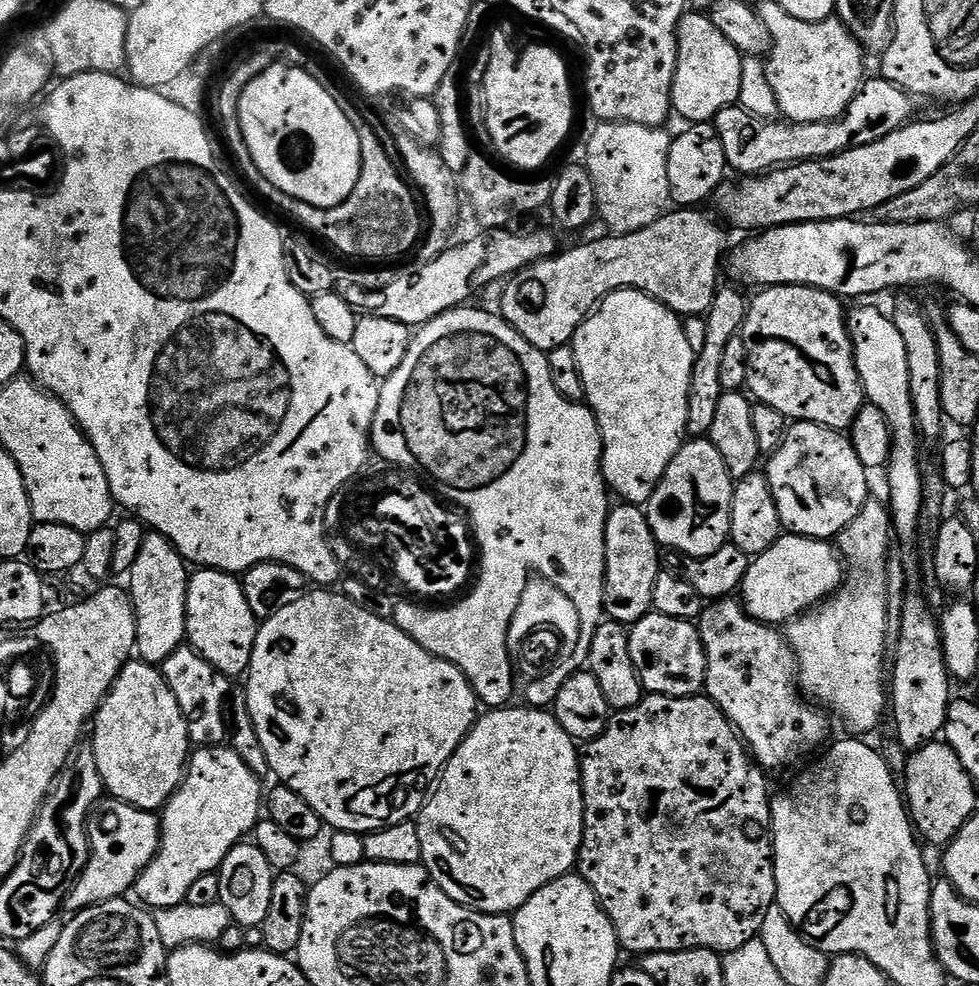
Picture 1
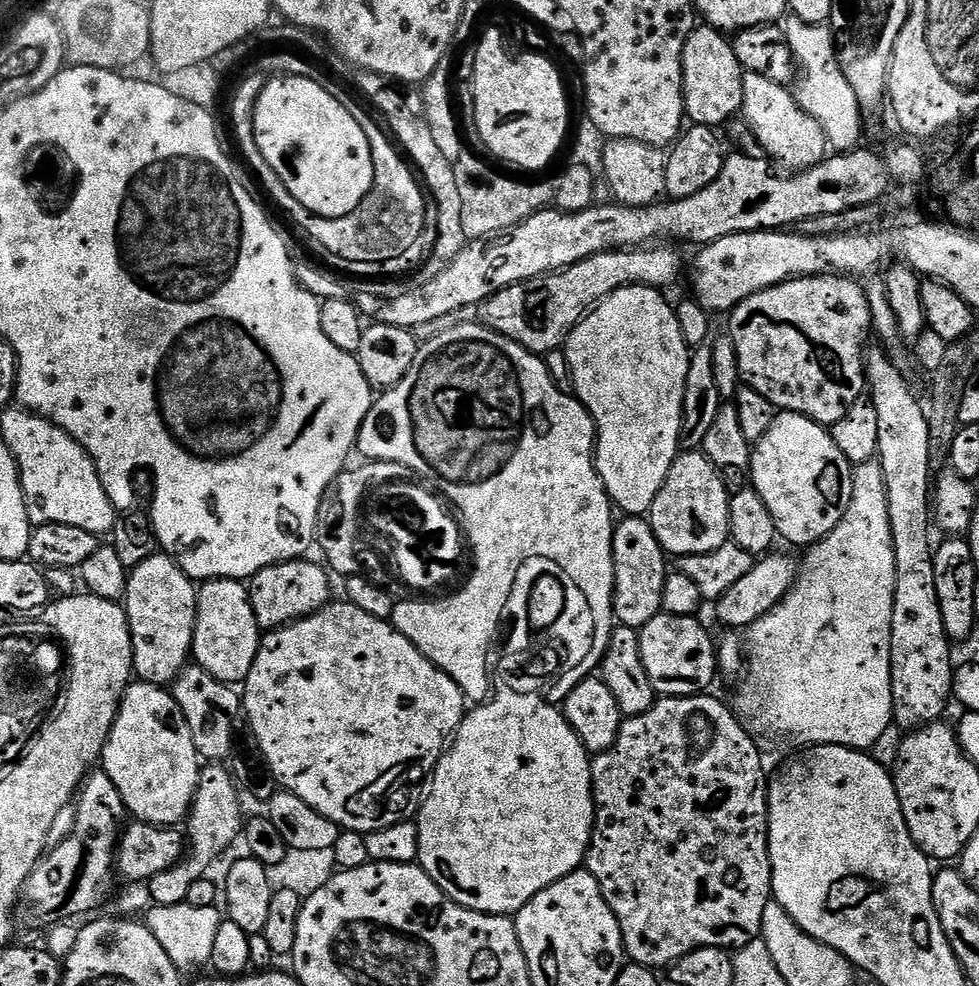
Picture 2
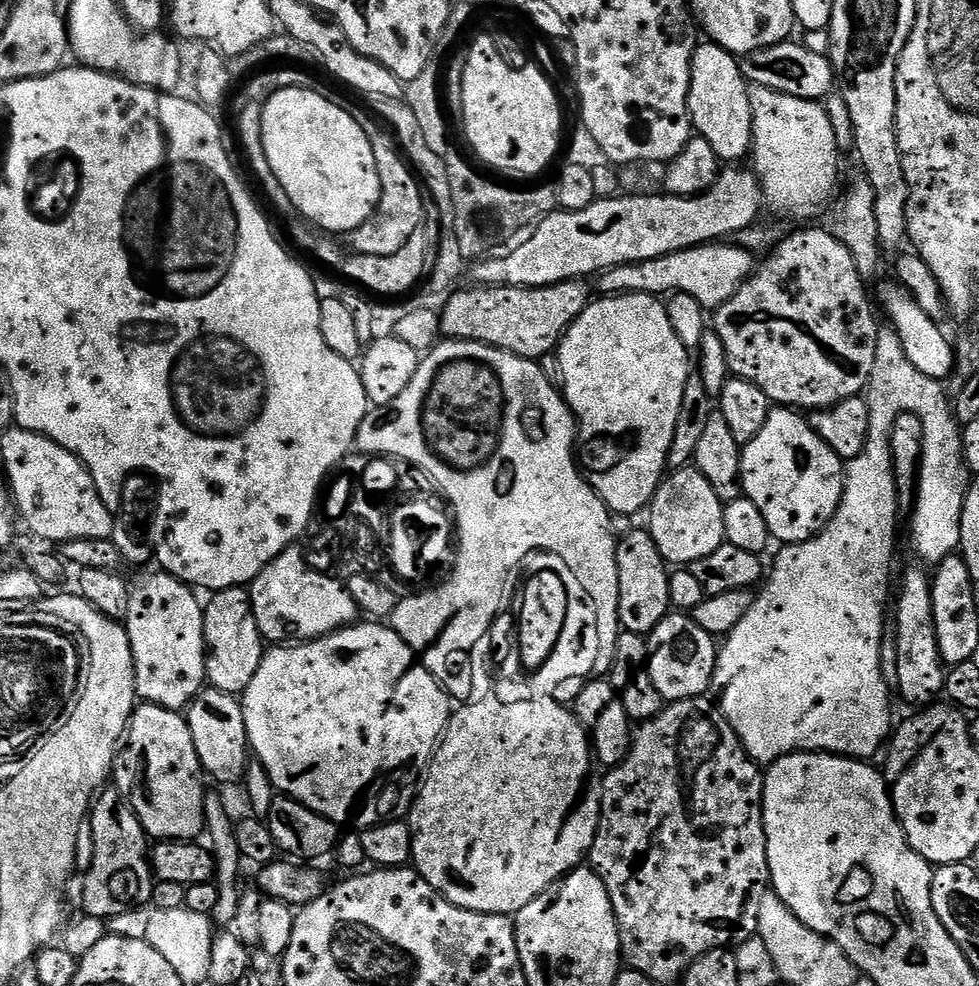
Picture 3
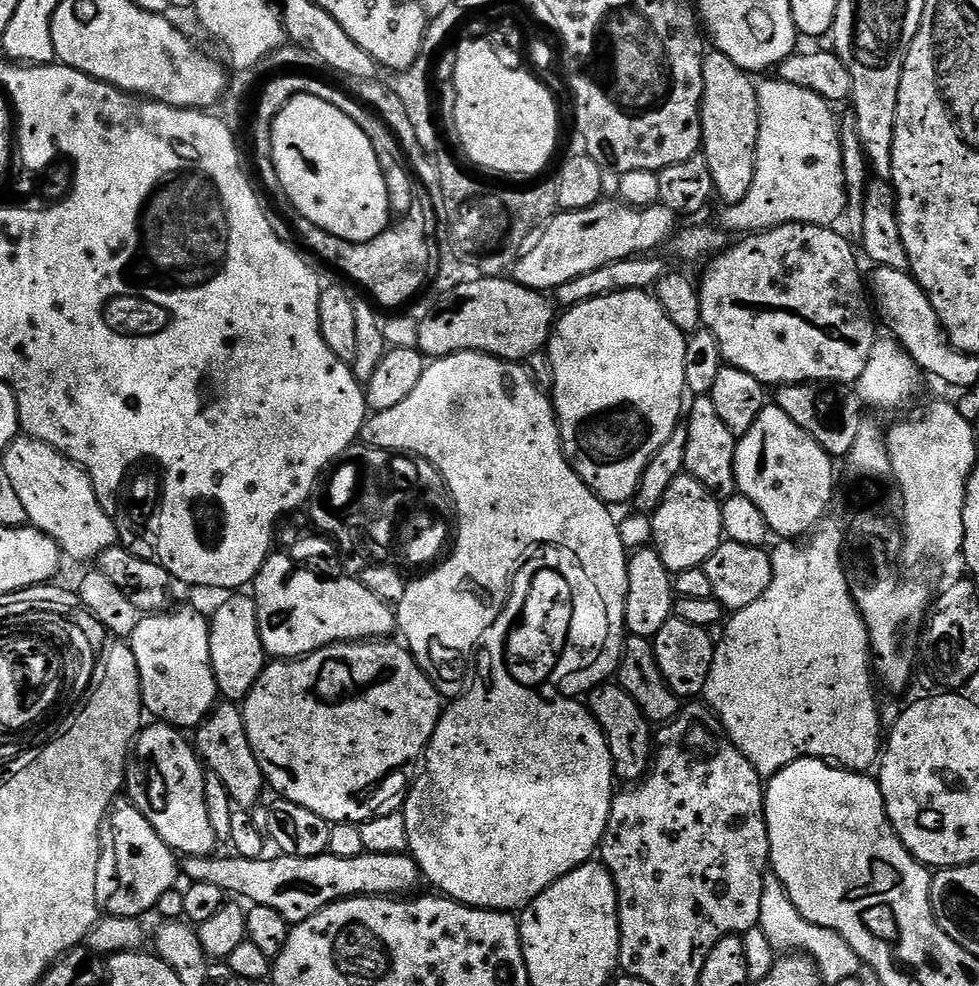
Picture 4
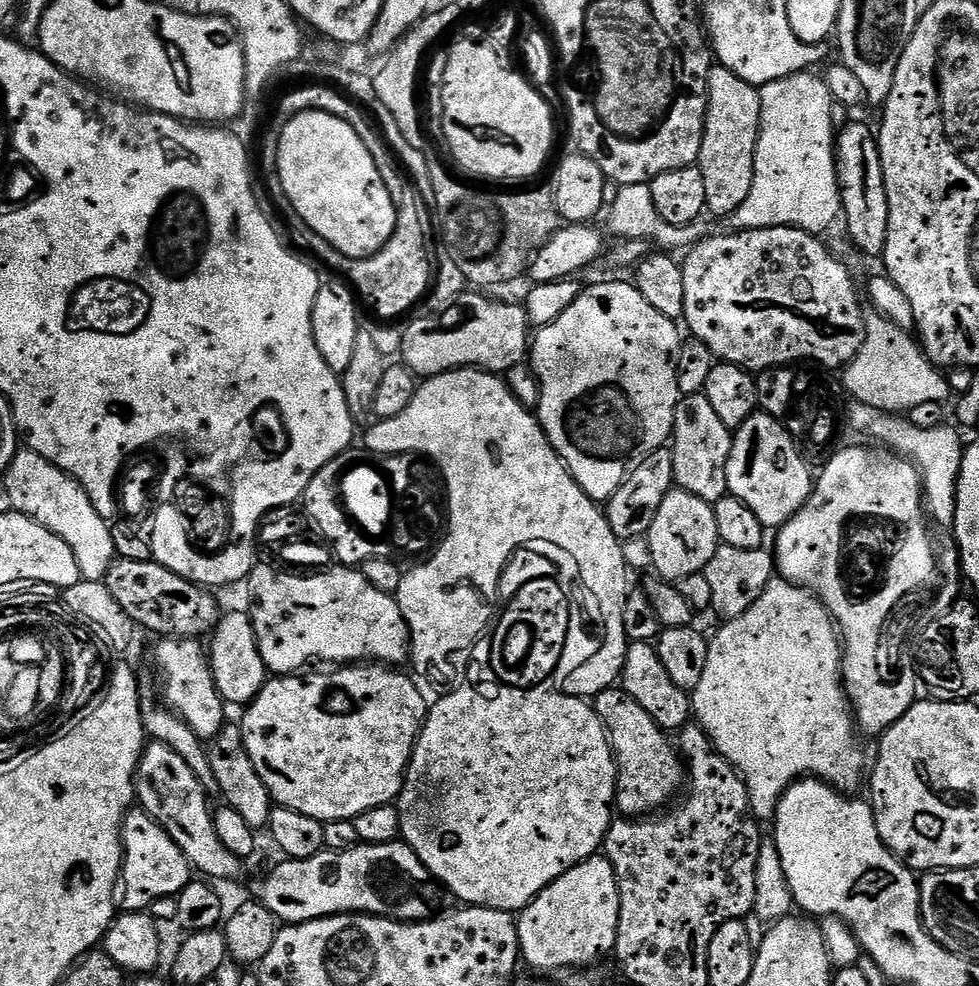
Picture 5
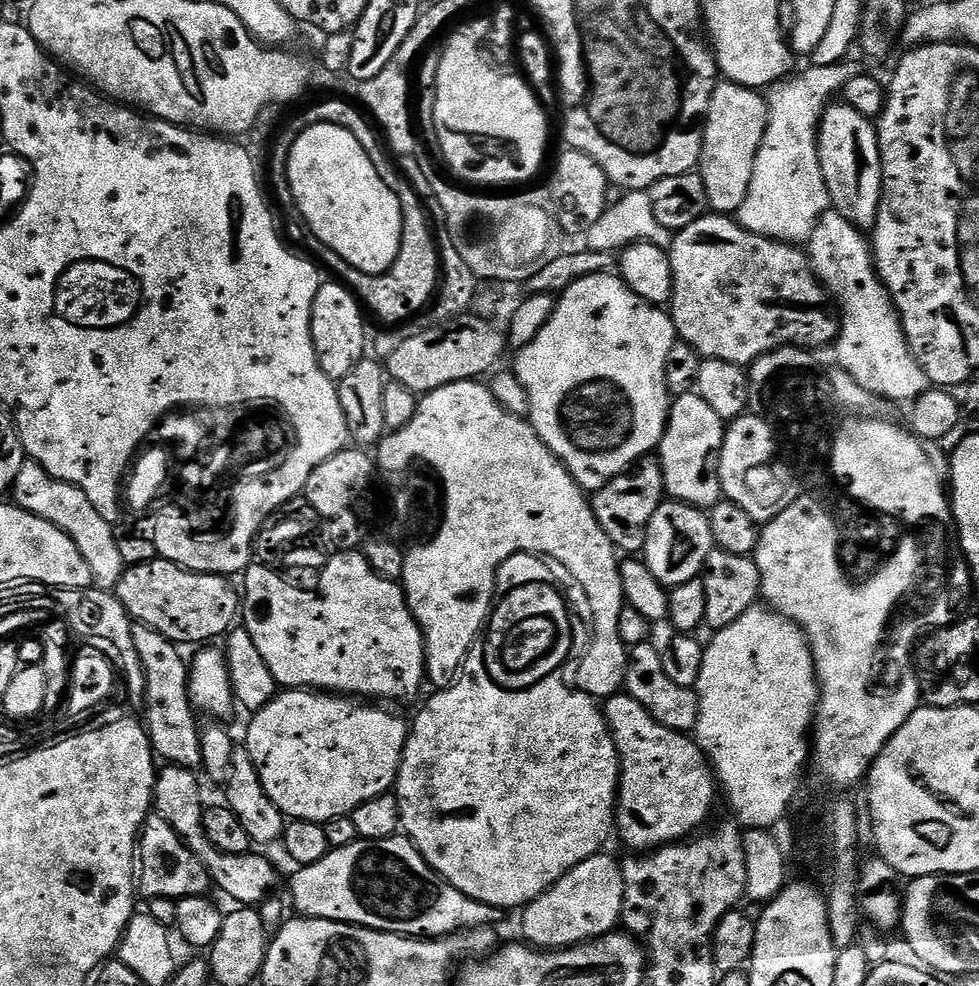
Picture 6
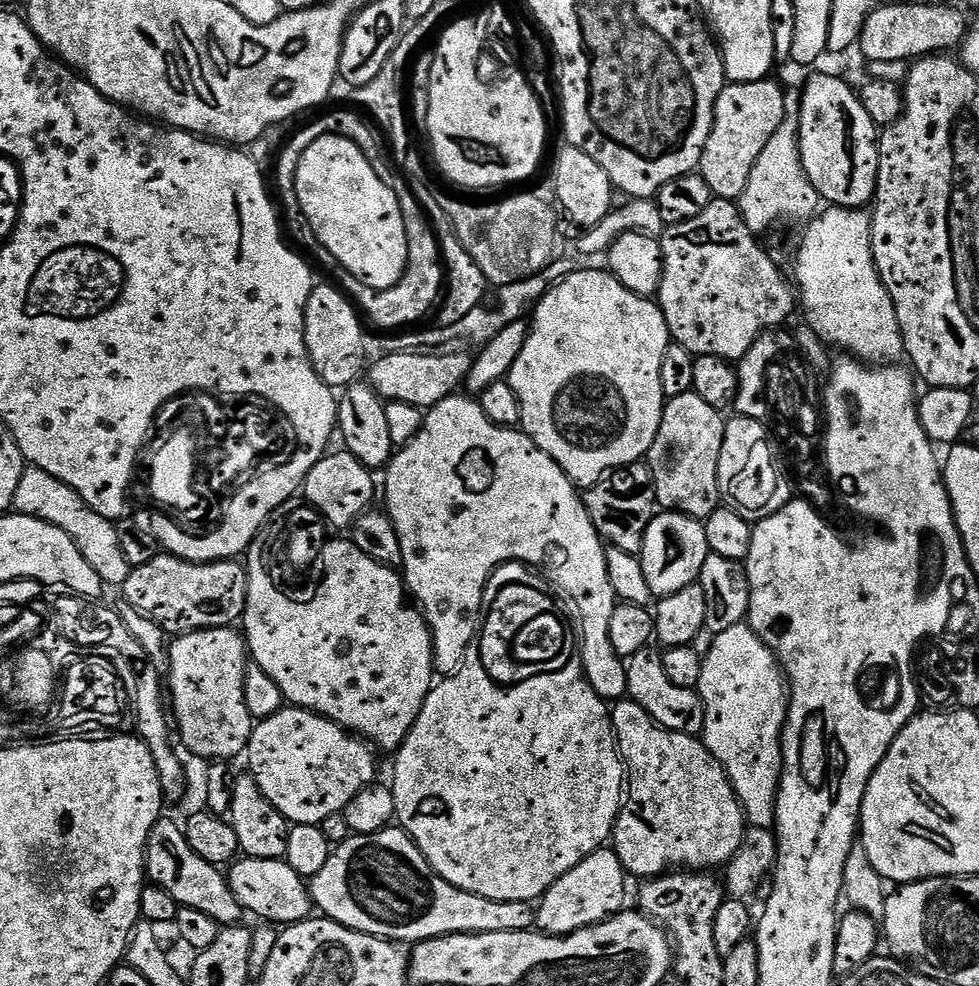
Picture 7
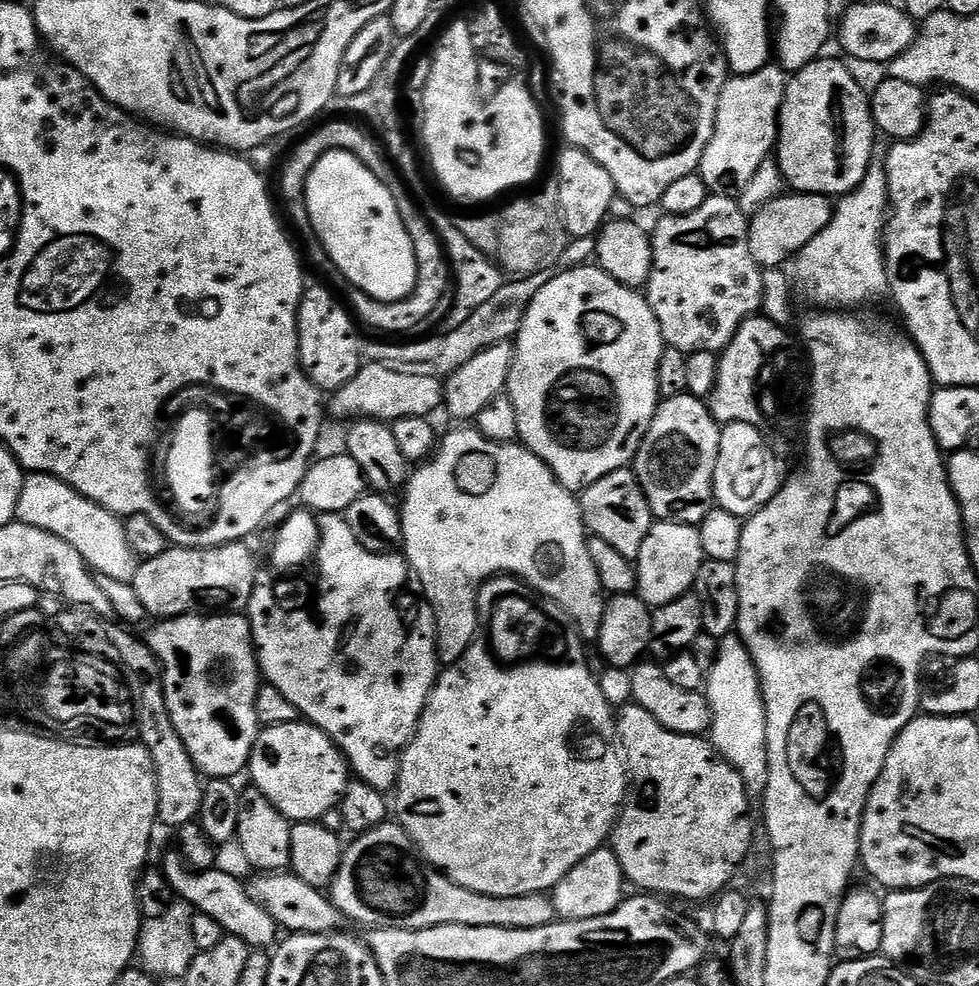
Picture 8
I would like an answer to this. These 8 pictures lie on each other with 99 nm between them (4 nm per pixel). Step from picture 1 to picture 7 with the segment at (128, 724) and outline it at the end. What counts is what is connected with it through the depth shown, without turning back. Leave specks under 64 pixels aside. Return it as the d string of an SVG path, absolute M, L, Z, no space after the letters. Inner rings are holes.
M244 856L227 869L226 875L230 890L234 898L238 898L241 909L245 913L253 912L254 915L261 916L261 921L273 926L287 926L307 920L313 915L314 905L309 885L305 877L299 876L290 867L287 859L271 860Z

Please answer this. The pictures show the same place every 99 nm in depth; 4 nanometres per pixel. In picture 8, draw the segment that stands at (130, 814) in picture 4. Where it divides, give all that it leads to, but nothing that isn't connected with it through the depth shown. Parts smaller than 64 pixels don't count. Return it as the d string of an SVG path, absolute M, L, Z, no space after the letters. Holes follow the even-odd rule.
M176 850L165 854L162 871L170 882L173 893L181 901L188 903L199 915L214 918L214 922L218 922L218 926L222 926L227 935L242 938L249 949L268 950L277 943L278 926L274 918L270 918L268 911L249 896L243 879L240 881L238 877L220 872L221 870L193 870Z

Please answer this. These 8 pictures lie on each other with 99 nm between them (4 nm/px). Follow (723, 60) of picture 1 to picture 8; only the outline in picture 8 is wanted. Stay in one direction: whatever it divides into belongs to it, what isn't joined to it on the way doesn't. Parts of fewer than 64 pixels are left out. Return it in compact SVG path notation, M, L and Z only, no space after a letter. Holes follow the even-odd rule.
M769 62L756 73L733 75L724 83L718 98L714 134L698 169L709 193L735 197L748 185L750 178L758 174L758 166L773 155L780 131L780 107L789 79L789 73L779 63Z

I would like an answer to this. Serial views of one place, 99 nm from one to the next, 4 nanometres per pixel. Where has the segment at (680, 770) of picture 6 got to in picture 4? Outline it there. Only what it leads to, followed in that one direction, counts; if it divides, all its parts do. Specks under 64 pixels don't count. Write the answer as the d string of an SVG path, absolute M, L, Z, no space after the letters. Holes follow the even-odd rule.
M605 682L597 684L587 693L586 707L604 731L604 737L610 746L615 779L628 780L624 782L639 781L654 748L654 732L644 719L642 710L638 710L638 702L634 702L634 698L630 698L630 694L626 694L626 690L619 683Z

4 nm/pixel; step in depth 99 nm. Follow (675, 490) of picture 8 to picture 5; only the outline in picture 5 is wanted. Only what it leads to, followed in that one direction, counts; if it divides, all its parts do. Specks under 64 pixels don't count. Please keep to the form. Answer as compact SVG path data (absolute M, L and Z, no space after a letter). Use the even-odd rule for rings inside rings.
M685 396L676 407L676 417L670 437L674 458L674 484L681 492L702 498L707 504L717 504L729 495L726 466L732 449L733 429L722 426L718 414L703 396Z

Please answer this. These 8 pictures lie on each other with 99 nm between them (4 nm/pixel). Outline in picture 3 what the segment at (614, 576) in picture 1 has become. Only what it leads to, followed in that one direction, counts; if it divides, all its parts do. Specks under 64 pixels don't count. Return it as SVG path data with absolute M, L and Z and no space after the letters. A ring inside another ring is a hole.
M640 528L621 535L616 542L618 614L623 631L647 634L658 626L658 622L662 622L662 618L670 615L670 568L662 558L651 532Z

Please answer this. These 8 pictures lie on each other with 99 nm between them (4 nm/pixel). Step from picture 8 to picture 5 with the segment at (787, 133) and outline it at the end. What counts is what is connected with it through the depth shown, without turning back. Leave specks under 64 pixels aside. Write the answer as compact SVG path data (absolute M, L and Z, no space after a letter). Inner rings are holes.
M848 124L839 129L836 140L836 172L840 176L840 202L842 205L843 223L848 223L848 236L868 256L883 257L886 246L886 230L888 229L888 203L886 202L886 186L880 161L880 145L875 131L872 132L864 124Z

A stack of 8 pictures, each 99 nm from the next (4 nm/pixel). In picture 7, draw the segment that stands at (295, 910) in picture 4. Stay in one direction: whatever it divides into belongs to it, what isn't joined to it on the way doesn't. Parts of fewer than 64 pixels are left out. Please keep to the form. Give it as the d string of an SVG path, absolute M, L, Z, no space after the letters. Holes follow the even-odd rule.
M389 826L383 828L380 832L374 834L366 834L365 836L350 835L348 840L342 841L341 844L333 847L332 853L328 856L326 866L322 866L322 870L318 870L318 874L311 877L310 891L312 894L313 905L317 909L320 908L325 917L334 921L335 924L346 926L355 932L365 932L371 936L378 936L385 940L393 942L401 942L400 940L412 940L411 942L419 942L421 940L433 940L439 936L457 936L458 934L502 934L503 932L527 932L535 925L536 913L533 905L529 901L522 902L502 902L494 898L482 898L478 894L470 894L466 890L462 890L458 886L454 886L450 882L446 882L446 878L442 878L430 866L430 862L422 854L422 850L412 841L412 837L399 826Z

